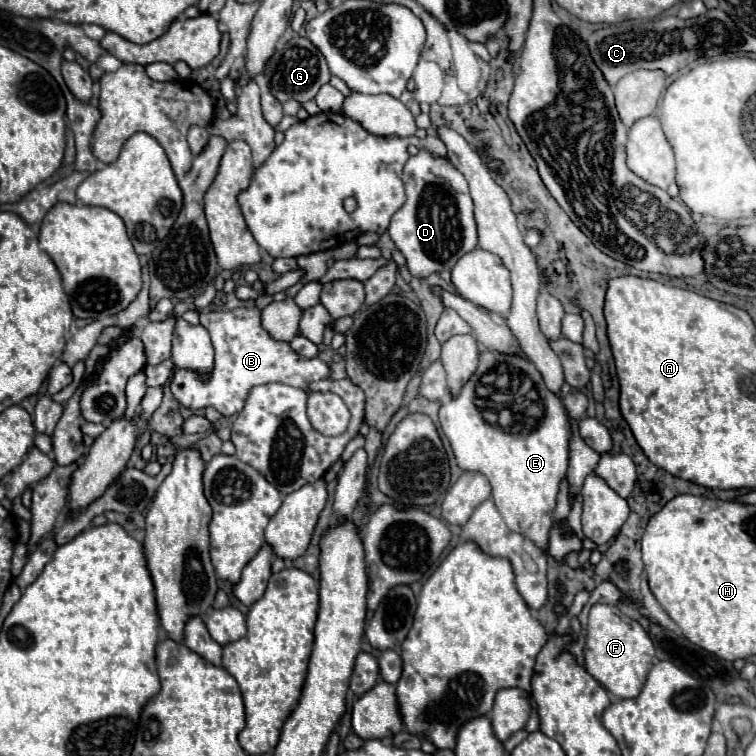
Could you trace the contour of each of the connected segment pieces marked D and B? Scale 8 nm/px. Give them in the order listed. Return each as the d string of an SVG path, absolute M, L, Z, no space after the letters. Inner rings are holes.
M419 150L417 156L407 160L403 182L407 200L389 224L391 240L407 258L411 276L427 278L431 274L451 270L465 252L477 248L477 226L473 220L473 202L467 180L449 160L441 160L427 150ZM433 172L445 172L445 178L439 178Z
M243 306L225 312L201 312L201 326L209 330L215 348L215 368L211 378L203 384L195 372L177 368L171 380L171 392L177 402L193 412L213 406L223 416L233 416L243 410L249 390L255 386L281 382L295 388L307 388L309 382L329 376L329 366L319 358L301 360L289 344L271 340L261 328L261 312L257 308Z

